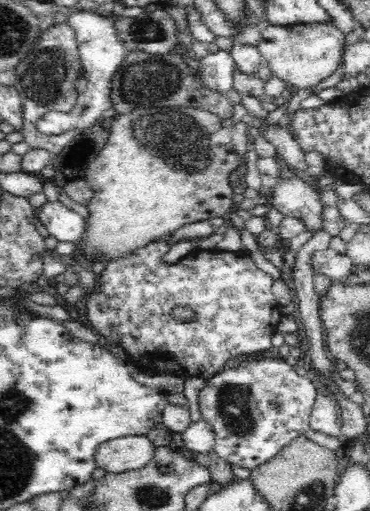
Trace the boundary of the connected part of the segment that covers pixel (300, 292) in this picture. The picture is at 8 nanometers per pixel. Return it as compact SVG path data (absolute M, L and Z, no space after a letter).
M323 229L312 234L312 237L303 244L303 246L296 252L295 262L293 268L289 269L290 278L291 278L291 288L293 290L293 296L296 301L296 312L298 318L297 321L300 321L300 325L302 325L302 329L304 329L305 337L307 339L308 345L310 346L312 354L312 369L320 373L320 375L324 375L324 377L328 377L332 370L333 359L329 356L325 356L325 330L323 329L323 323L320 315L320 300L318 294L314 290L314 275L312 265L310 265L310 255L314 253L314 251L324 251L328 249L328 244L330 243L330 239L332 239L332 235L326 233Z

